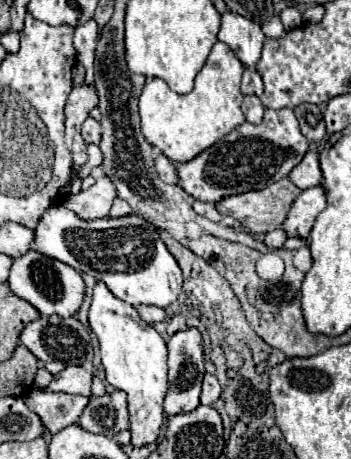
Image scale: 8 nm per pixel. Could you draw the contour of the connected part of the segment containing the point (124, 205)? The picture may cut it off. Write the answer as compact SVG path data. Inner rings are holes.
M116 198L116 200L114 200L114 206L112 206L112 210L110 210L110 216L112 216L112 218L120 218L120 216L128 216L130 212L132 212L132 208L128 206L128 202L122 200L122 198Z

